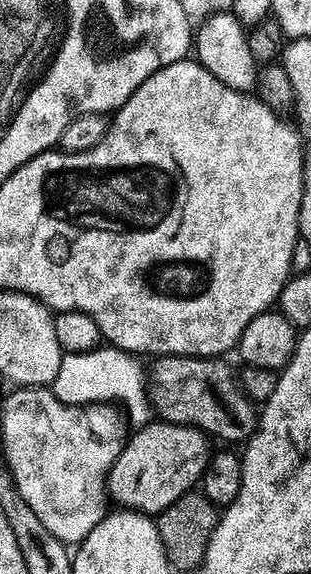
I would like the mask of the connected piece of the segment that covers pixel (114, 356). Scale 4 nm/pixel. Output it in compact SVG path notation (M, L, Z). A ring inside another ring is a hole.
M99 346L83 354L66 352L59 362L59 374L55 374L51 391L55 394L55 398L59 398L59 402L64 404L84 406L120 402L127 409L130 421L144 421L148 417L145 415L150 415L151 405L147 399L147 376L143 368L137 365L137 360L136 355L122 352L121 349L112 346Z

